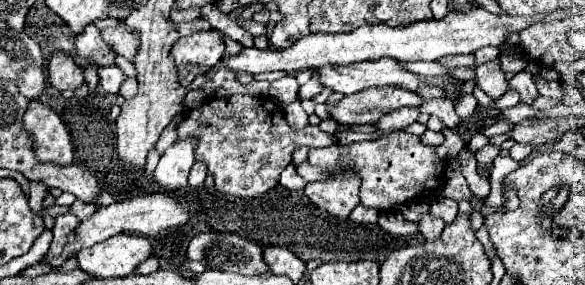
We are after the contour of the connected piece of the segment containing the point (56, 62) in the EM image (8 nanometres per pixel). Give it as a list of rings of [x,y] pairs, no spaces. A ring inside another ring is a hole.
[[[54,51],[46,63],[46,71],[48,71],[48,83],[52,87],[56,87],[58,91],[66,91],[66,89],[76,89],[84,83],[82,77],[82,69],[76,65],[76,61],[66,55],[64,51]]]

